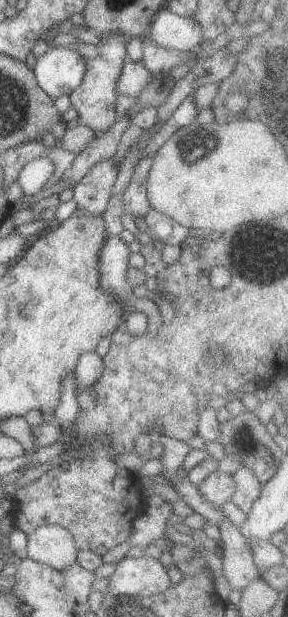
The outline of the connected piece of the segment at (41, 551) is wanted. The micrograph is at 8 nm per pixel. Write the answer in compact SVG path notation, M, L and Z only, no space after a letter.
M42 525L26 536L26 554L30 560L57 571L75 562L77 548L73 536L58 525Z

